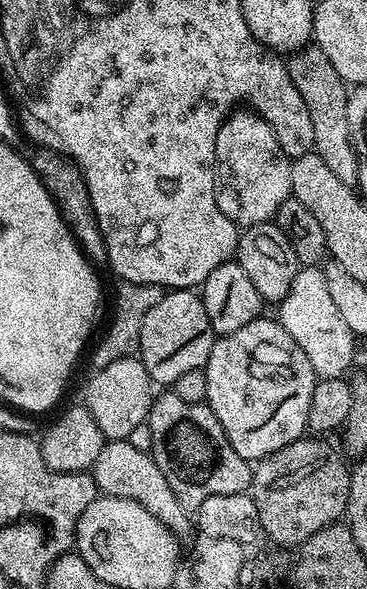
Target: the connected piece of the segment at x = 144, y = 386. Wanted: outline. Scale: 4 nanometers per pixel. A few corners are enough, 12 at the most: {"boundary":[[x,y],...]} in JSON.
{"boundary":[[138,356],[108,362],[84,406],[107,440],[149,421],[154,381]]}

